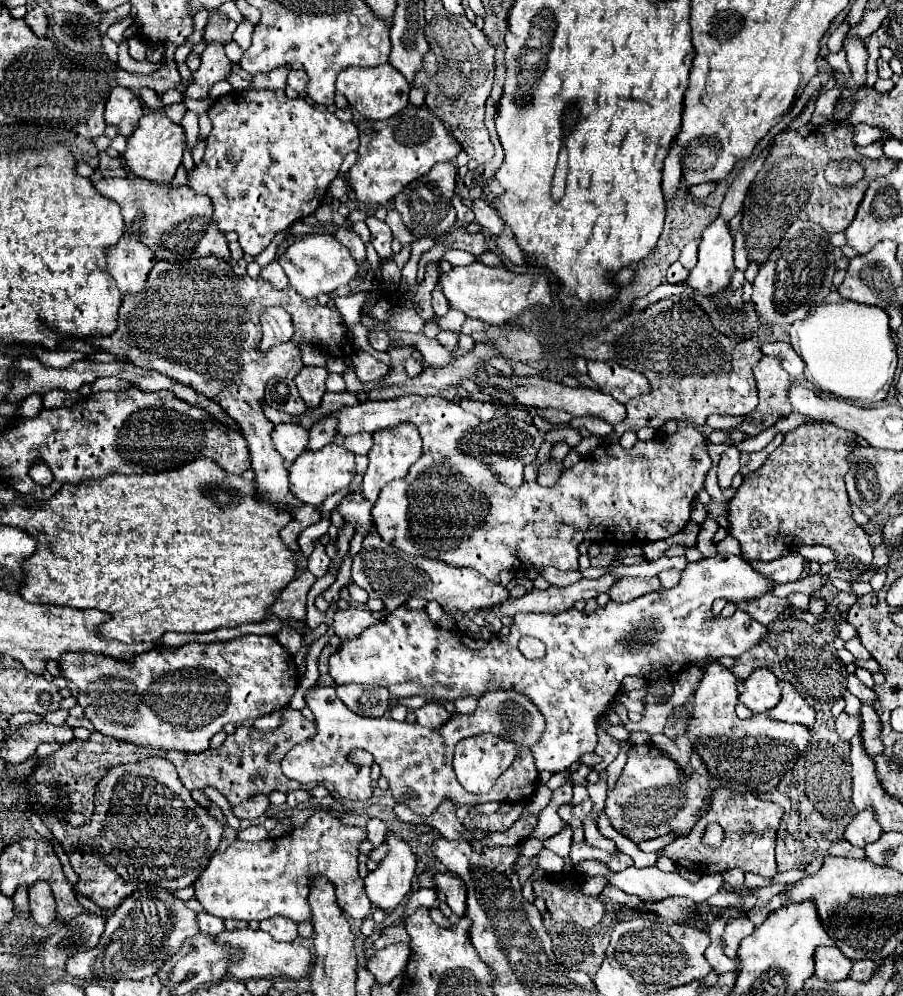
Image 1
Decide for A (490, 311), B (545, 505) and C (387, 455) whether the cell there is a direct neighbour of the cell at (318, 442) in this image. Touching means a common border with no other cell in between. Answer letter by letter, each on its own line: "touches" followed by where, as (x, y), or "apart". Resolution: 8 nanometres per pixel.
A: apart
B: touches (338, 421)
C: apart

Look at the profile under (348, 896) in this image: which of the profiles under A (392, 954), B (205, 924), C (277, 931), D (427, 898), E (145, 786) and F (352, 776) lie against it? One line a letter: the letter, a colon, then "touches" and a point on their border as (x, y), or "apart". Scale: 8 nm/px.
A: apart
B: touches (214, 915)
C: touches (281, 916)
D: apart
E: touches (204, 868)
F: apart

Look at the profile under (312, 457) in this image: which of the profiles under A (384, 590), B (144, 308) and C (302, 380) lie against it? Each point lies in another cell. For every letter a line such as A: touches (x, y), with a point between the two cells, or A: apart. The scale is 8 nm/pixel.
A: apart
B: touches (290, 488)
C: apart

